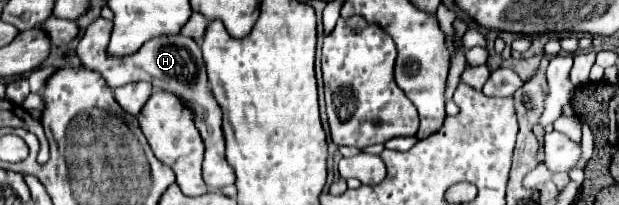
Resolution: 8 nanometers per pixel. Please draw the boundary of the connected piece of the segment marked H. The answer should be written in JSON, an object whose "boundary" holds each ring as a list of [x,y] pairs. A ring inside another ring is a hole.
{"boundary":[[[96,19],[82,35],[78,47],[76,47],[76,55],[80,59],[80,63],[86,69],[92,69],[96,73],[100,73],[108,85],[112,89],[122,87],[126,83],[138,83],[138,81],[148,81],[154,89],[162,89],[168,93],[174,93],[180,103],[190,109],[194,113],[194,121],[196,121],[196,129],[200,131],[202,139],[204,139],[204,181],[210,189],[222,189],[224,185],[232,185],[234,183],[234,173],[232,167],[226,161],[224,155],[224,133],[222,133],[222,109],[216,103],[210,87],[208,87],[208,75],[206,75],[206,67],[202,61],[202,51],[196,45],[194,39],[176,35],[176,37],[158,37],[148,41],[148,45],[140,47],[140,53],[134,53],[132,57],[108,57],[108,53],[104,53],[106,45],[108,45],[108,37],[112,31],[112,21],[106,19]]]}

